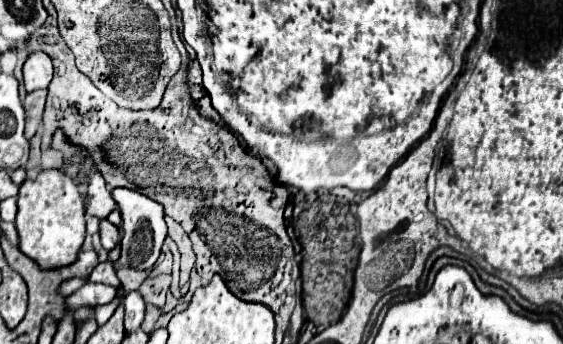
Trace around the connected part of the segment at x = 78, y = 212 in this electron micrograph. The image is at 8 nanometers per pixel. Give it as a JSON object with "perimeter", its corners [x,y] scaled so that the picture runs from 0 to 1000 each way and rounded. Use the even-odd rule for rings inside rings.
{"perimeter":[[[107,491],[71,497],[60,526],[46,520],[32,561],[32,724],[75,782],[121,776],[135,759],[139,730],[153,683],[153,631],[149,631],[149,573],[139,555],[139,538]]]}

